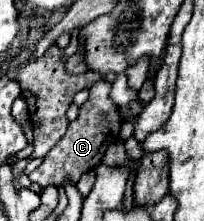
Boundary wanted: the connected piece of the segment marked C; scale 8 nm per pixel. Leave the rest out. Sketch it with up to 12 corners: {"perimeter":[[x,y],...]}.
{"perimeter":[[111,83],[89,89],[79,117],[29,175],[41,187],[79,181],[119,139]]}

